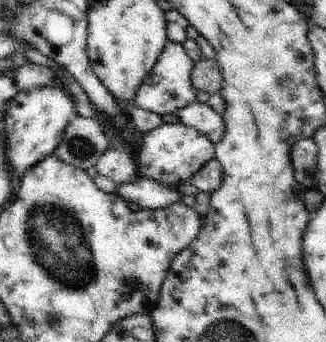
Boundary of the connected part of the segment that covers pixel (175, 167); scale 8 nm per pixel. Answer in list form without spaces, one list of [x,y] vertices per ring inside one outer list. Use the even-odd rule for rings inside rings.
[[[163,123],[158,129],[144,134],[141,150],[136,161],[138,174],[169,188],[178,189],[181,182],[190,182],[194,174],[201,170],[215,156],[214,144],[196,128],[176,124]]]

